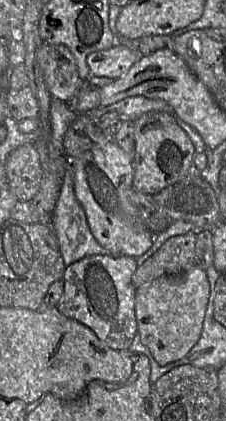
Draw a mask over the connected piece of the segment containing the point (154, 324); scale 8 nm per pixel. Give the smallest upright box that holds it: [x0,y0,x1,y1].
[135,265,210,365]

